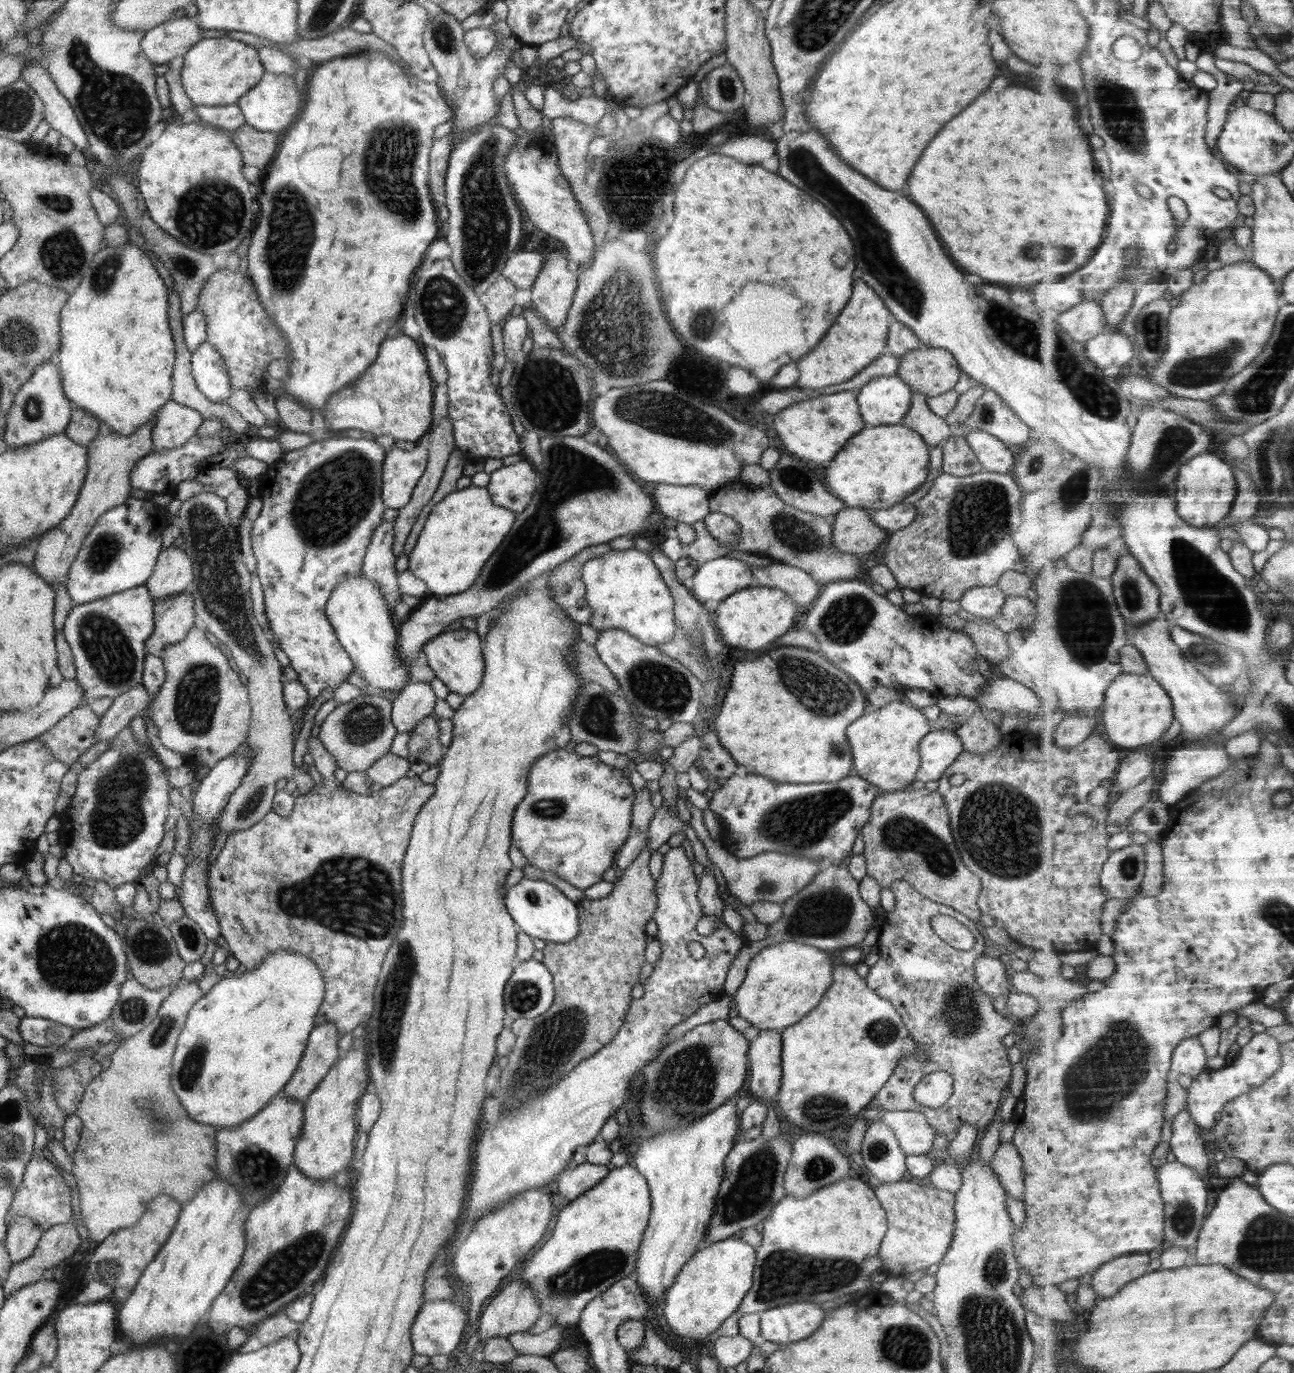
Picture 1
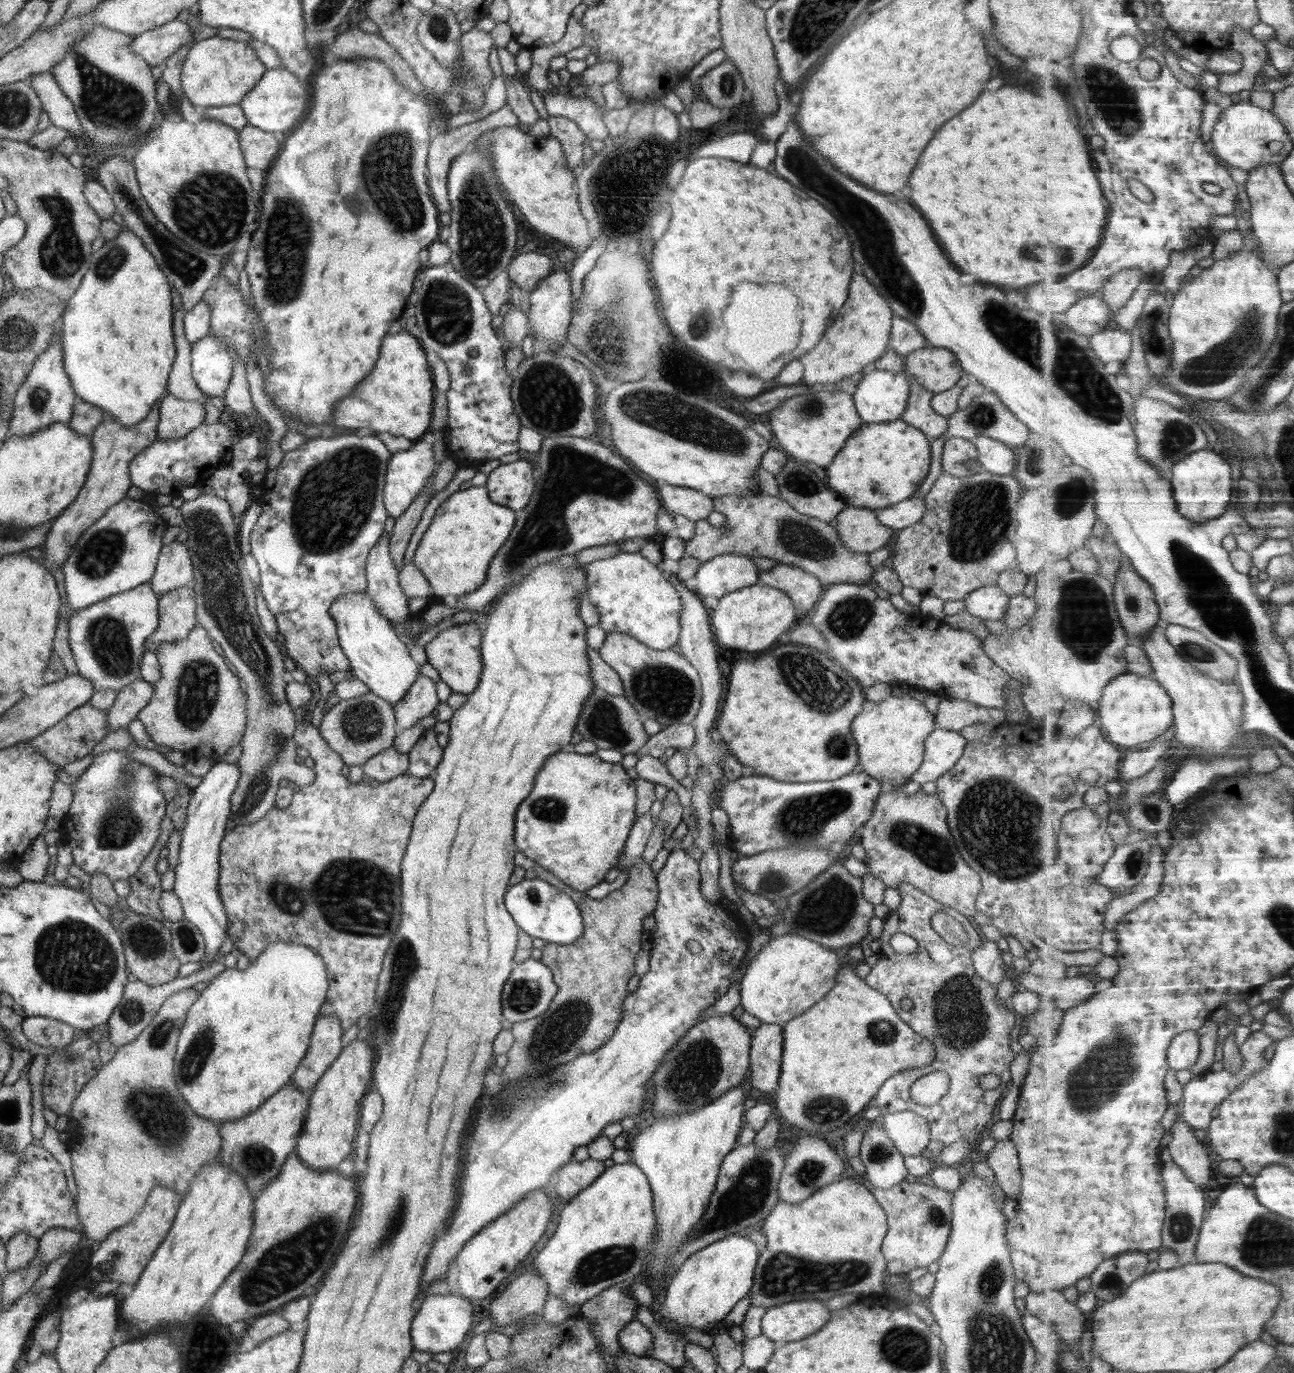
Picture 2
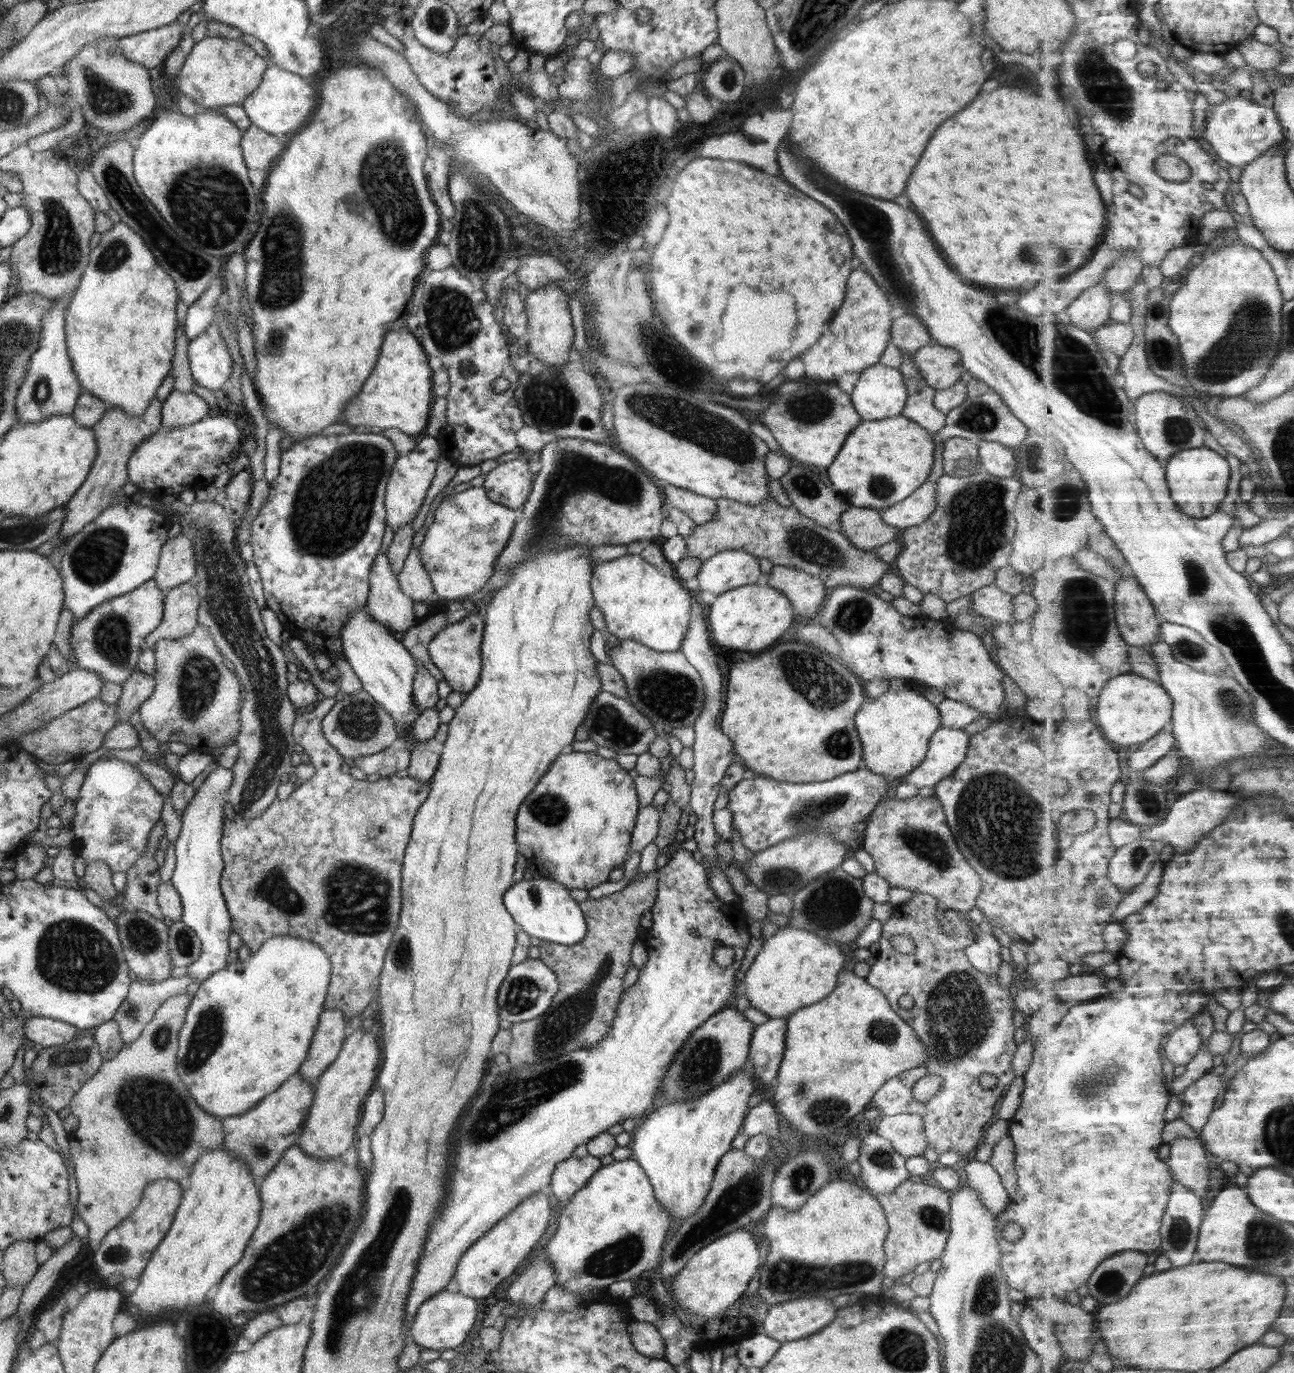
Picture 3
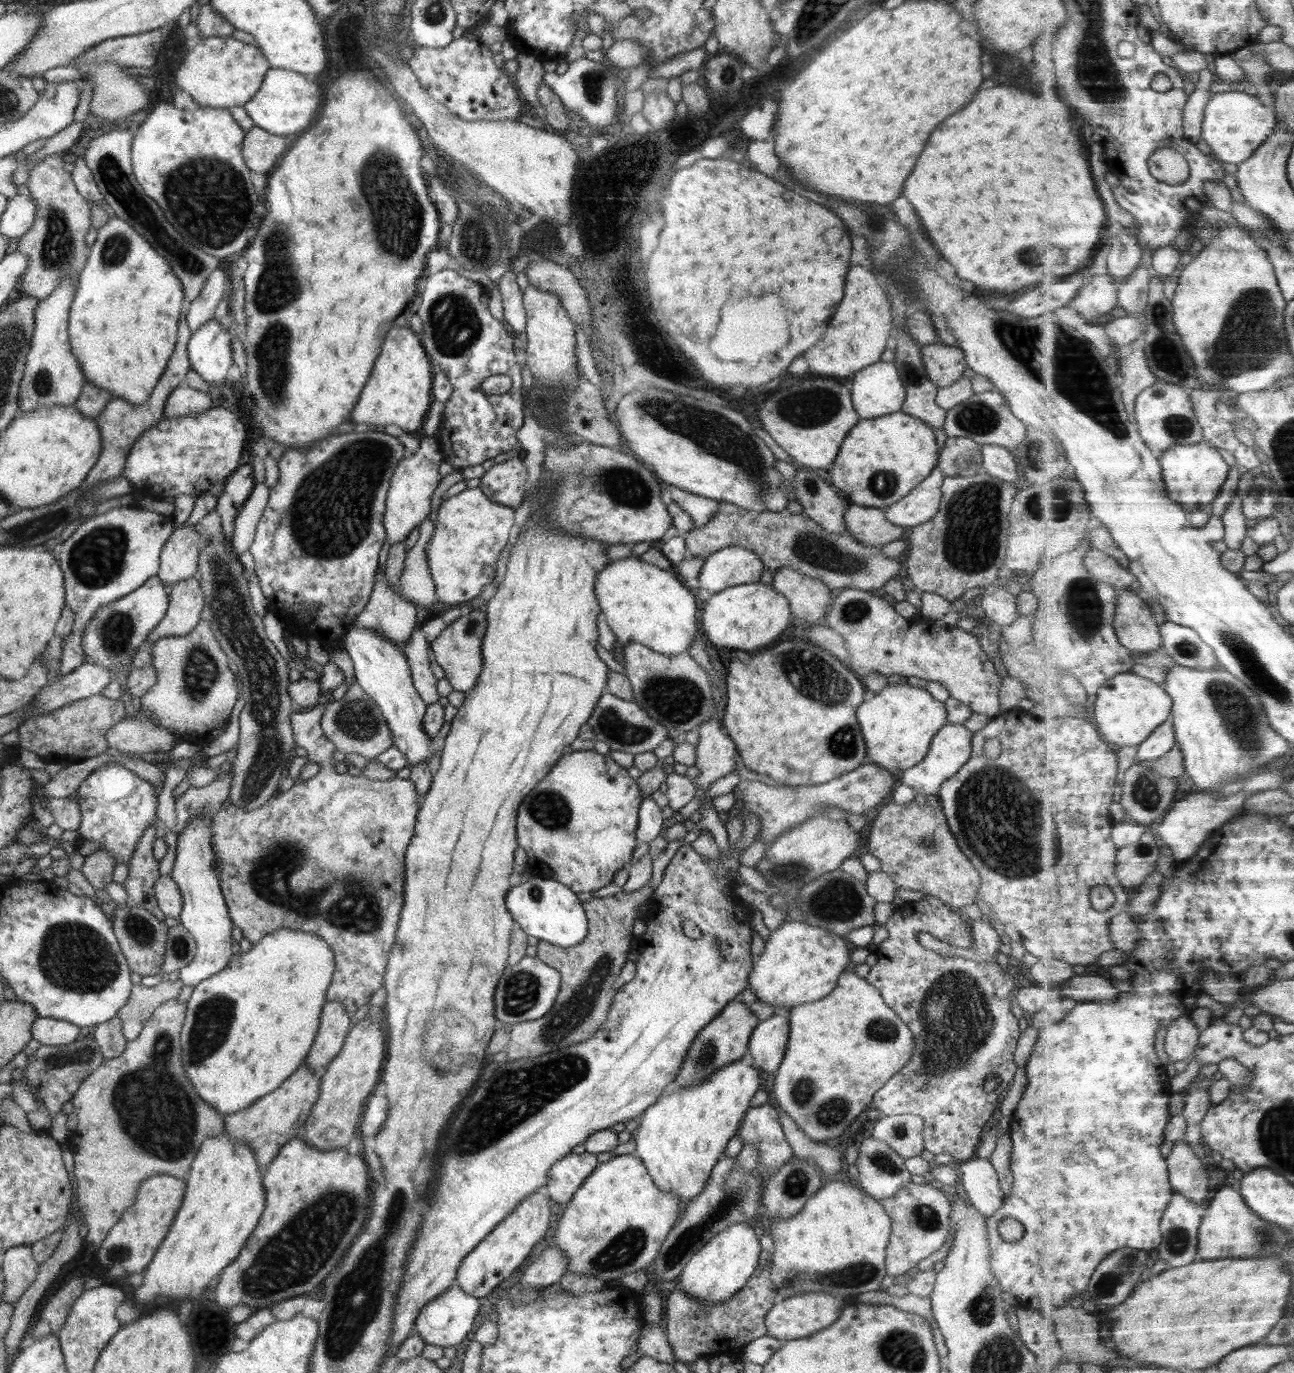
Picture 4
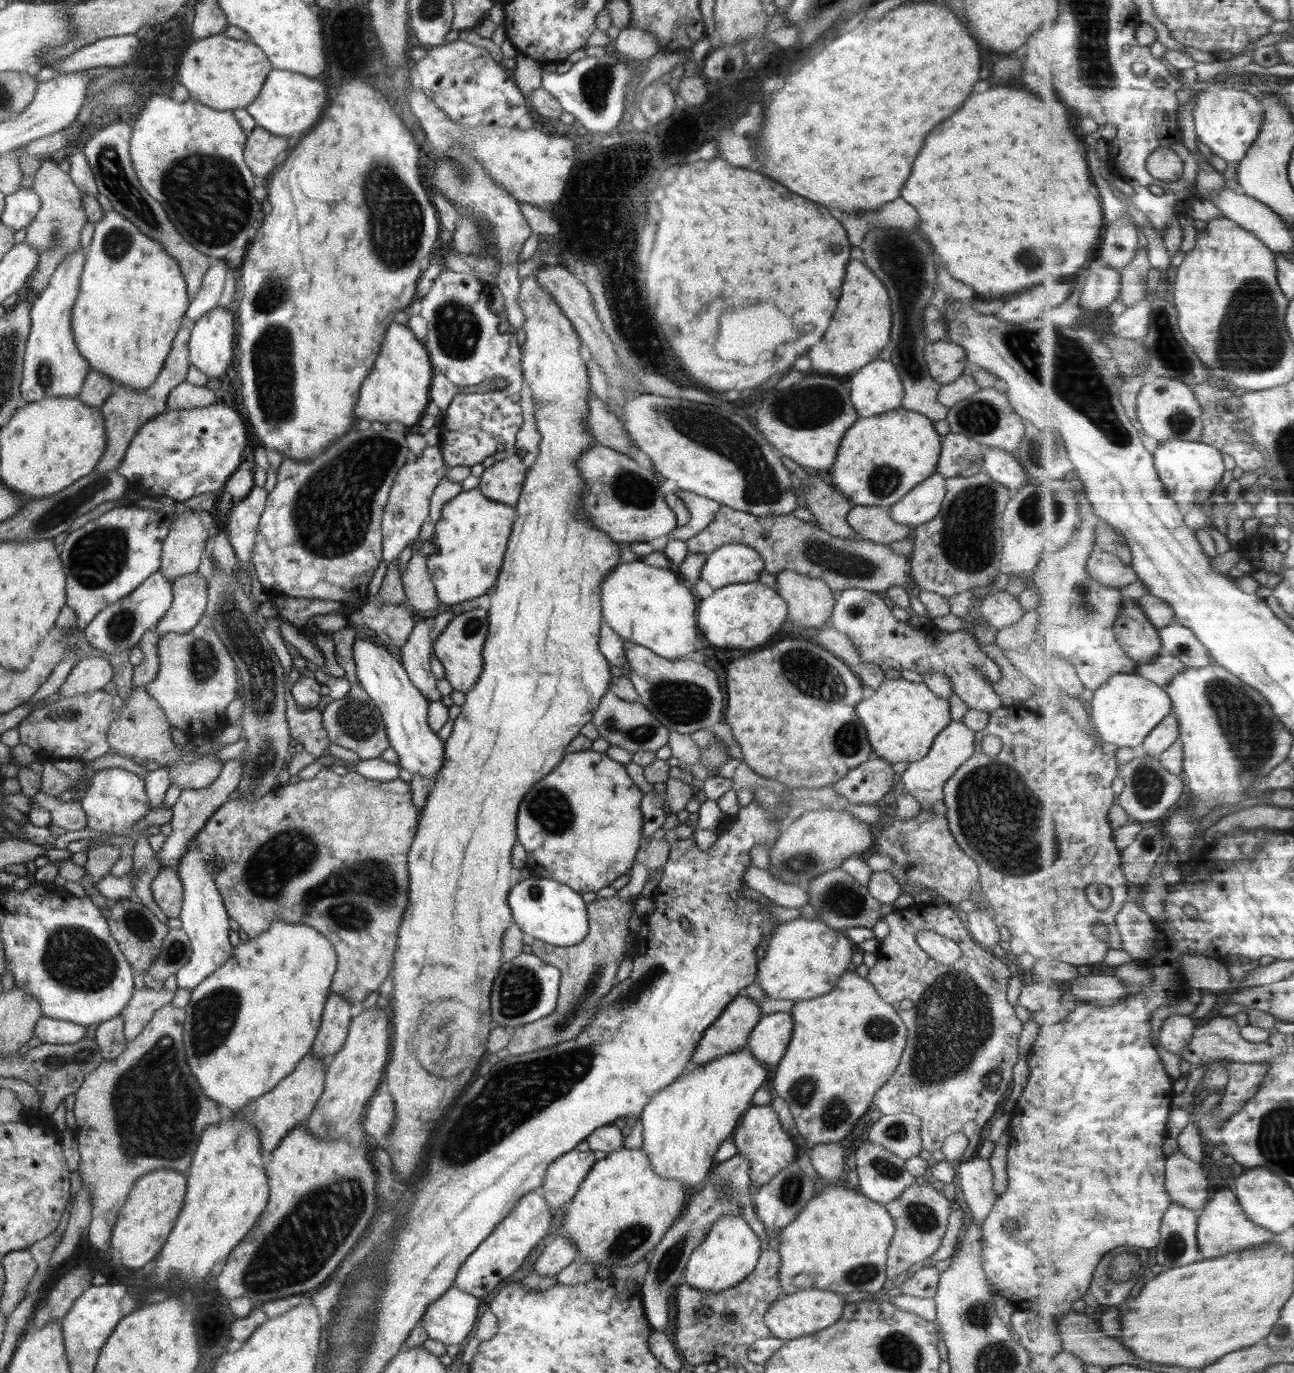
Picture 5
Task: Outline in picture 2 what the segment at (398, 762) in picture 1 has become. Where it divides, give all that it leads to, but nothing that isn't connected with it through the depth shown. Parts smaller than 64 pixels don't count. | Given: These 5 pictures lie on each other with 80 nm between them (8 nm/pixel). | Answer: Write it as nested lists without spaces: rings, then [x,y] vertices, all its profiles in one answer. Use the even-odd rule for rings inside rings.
[[[393,746],[382,750],[369,758],[362,766],[367,780],[388,782],[392,778],[404,775],[409,767],[409,756],[398,752]]]

